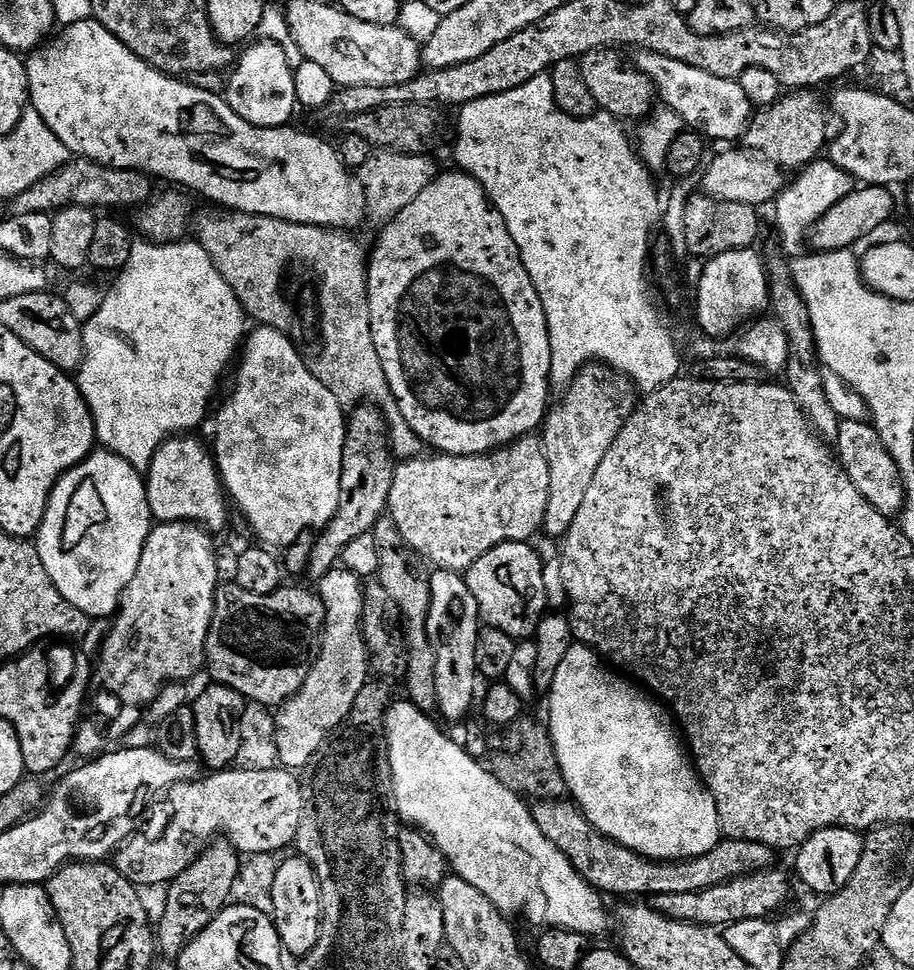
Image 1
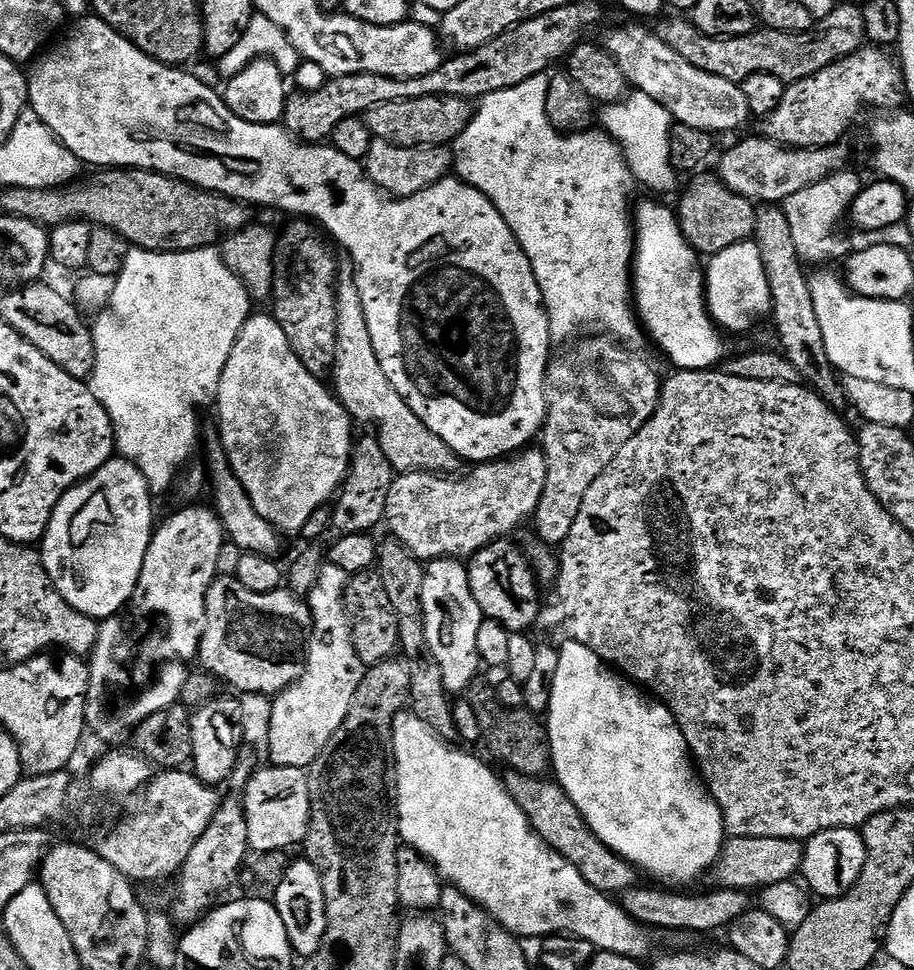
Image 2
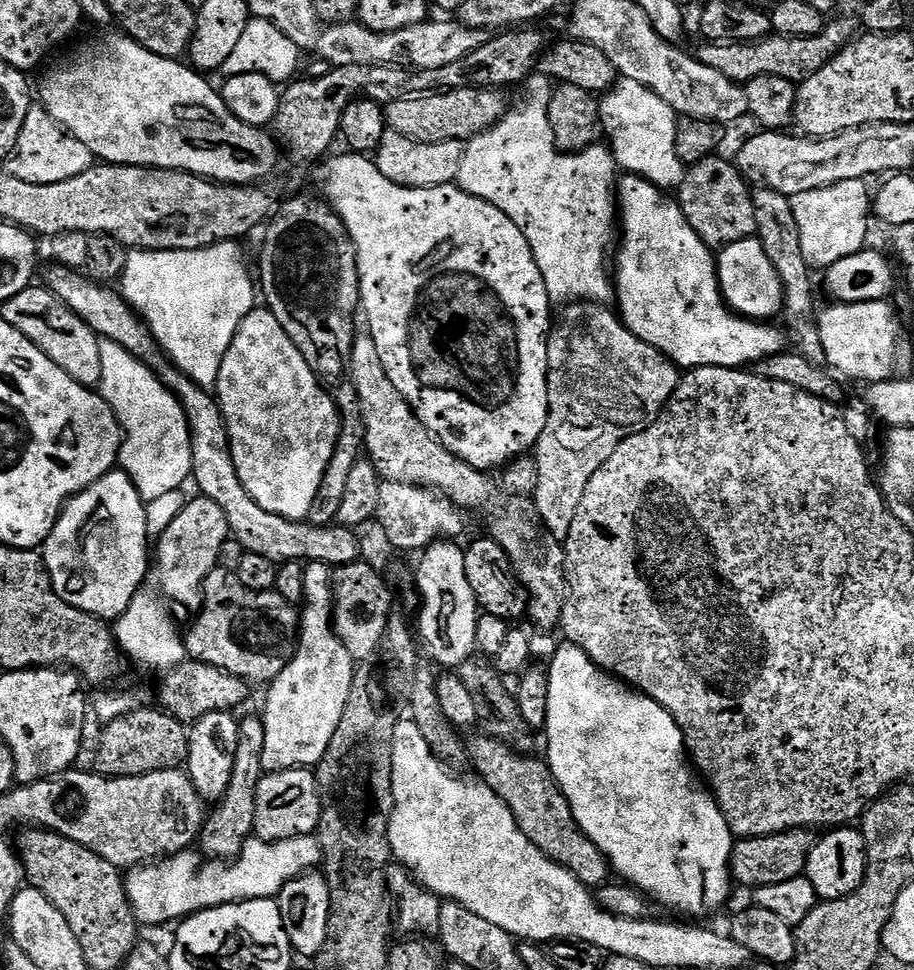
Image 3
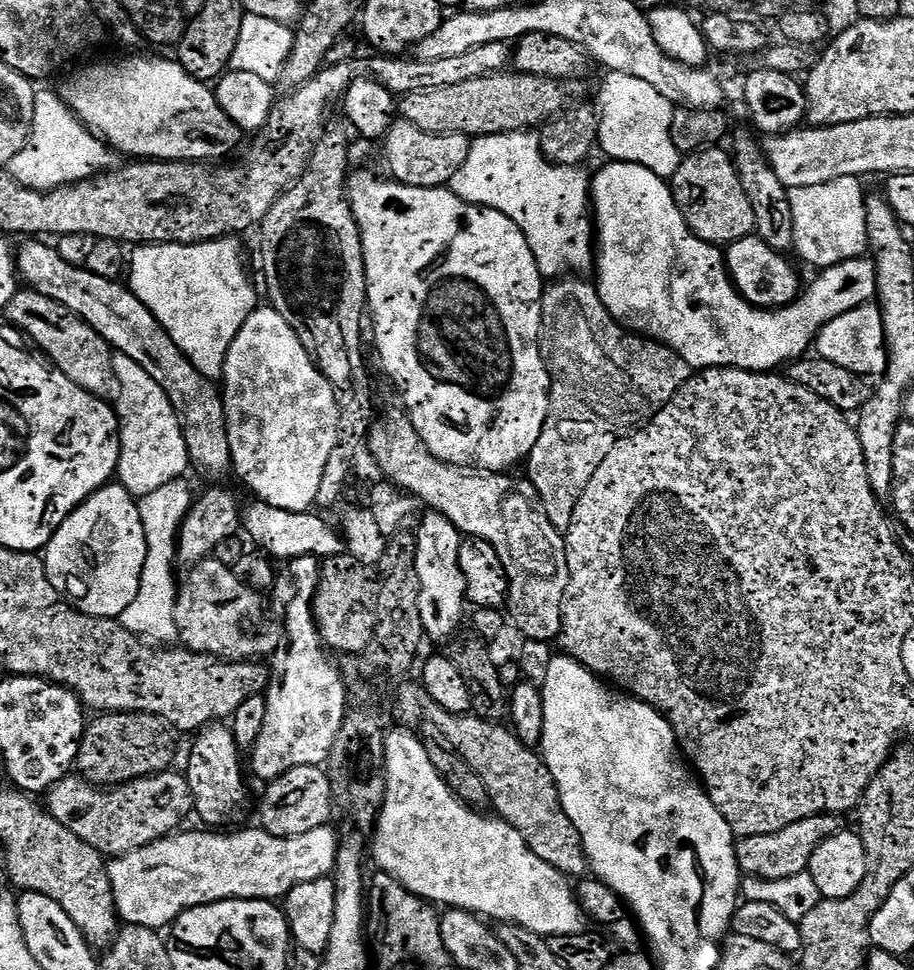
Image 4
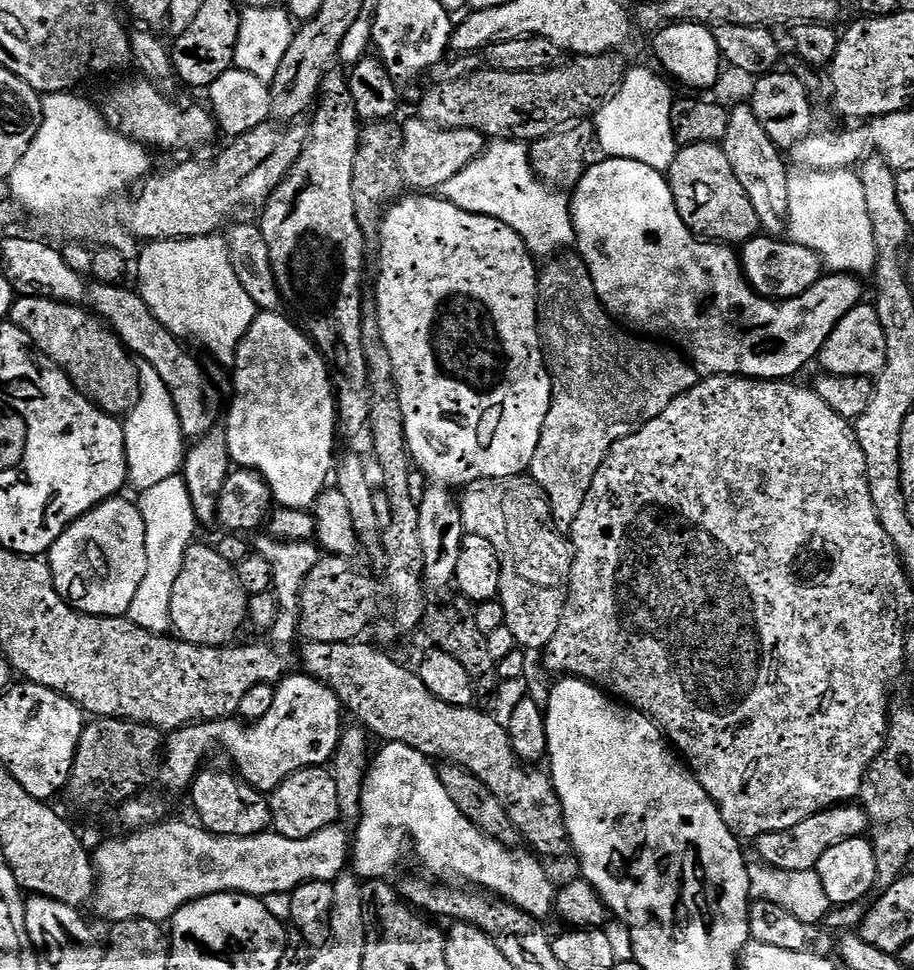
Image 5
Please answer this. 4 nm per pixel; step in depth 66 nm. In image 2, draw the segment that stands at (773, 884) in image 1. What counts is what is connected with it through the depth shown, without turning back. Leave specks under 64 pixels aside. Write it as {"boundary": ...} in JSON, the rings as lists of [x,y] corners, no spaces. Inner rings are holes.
{"boundary":[[[637,886],[626,889],[618,896],[618,903],[624,909],[624,913],[649,930],[655,930],[655,928],[661,928],[664,932],[712,932],[715,928],[724,930],[750,908],[747,891],[716,888],[711,890],[712,892],[692,893],[692,890],[669,890],[664,886],[652,887],[656,888]]]}

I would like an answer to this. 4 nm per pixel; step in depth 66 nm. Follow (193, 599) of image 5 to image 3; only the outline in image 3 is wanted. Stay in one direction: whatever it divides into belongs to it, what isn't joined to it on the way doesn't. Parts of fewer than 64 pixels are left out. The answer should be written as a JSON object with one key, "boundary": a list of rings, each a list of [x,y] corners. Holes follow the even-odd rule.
{"boundary":[[[216,567],[204,579],[200,613],[192,624],[188,636],[183,637],[188,655],[193,660],[218,666],[232,676],[251,682],[253,685],[267,685],[282,670],[296,651],[300,634],[300,614],[295,603],[279,591],[255,592],[246,590],[238,582],[235,572]]]}

